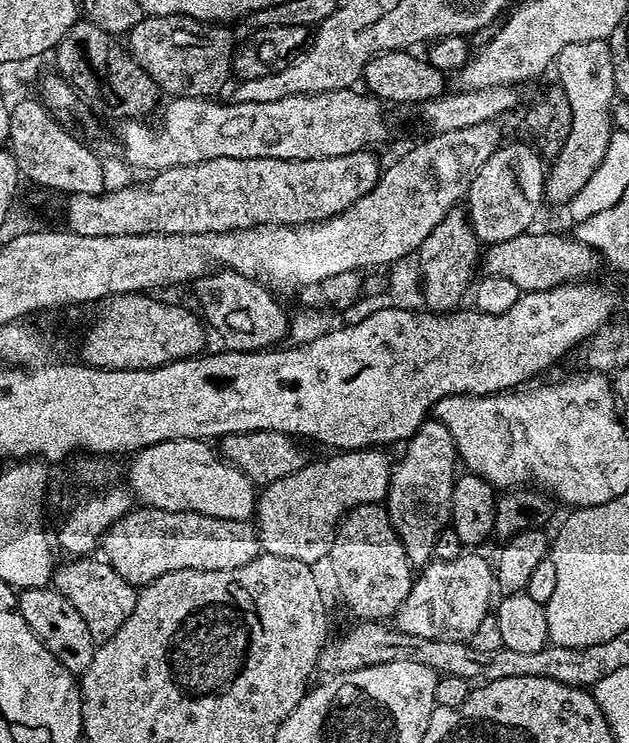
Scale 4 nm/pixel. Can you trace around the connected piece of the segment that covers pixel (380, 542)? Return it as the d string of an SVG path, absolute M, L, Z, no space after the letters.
M359 504L356 508L349 508L336 528L332 549L327 554L327 559L332 560L332 576L345 606L364 622L384 622L394 617L410 594L414 579L414 567L409 563L391 521L385 516L385 509L380 504Z

